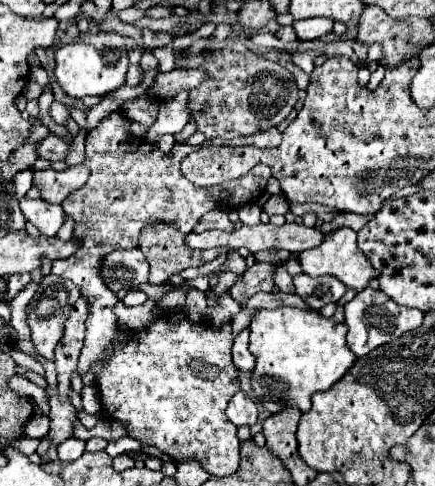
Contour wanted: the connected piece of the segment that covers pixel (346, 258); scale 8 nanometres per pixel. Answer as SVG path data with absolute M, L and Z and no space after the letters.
M339 228L335 232L329 232L319 248L305 250L299 254L299 264L305 274L317 278L317 276L335 276L341 280L349 290L361 292L363 288L369 286L373 278L379 276L379 272L373 268L373 264L363 256L363 252L357 248L357 234L349 228Z

